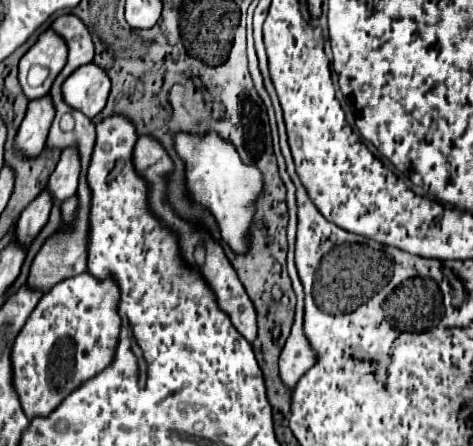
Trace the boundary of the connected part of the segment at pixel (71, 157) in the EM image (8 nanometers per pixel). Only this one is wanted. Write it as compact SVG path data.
M69 147L69 151L61 153L61 161L57 163L47 183L55 203L61 203L63 199L77 193L79 173L81 173L81 161L77 159L77 147Z

